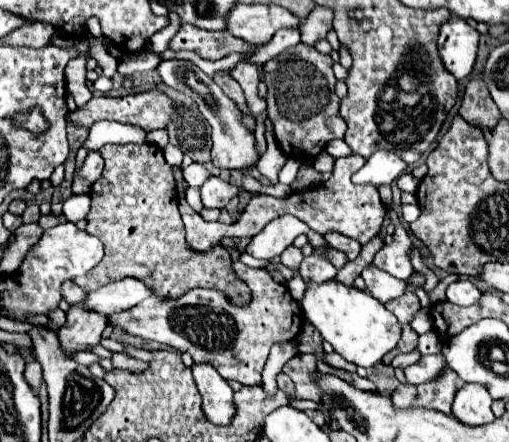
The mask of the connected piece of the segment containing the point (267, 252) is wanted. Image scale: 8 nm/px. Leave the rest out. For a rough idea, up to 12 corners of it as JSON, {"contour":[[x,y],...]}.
{"contour":[[294,215],[272,219],[252,237],[246,253],[276,257],[301,234],[314,249],[326,244],[321,234]]}

